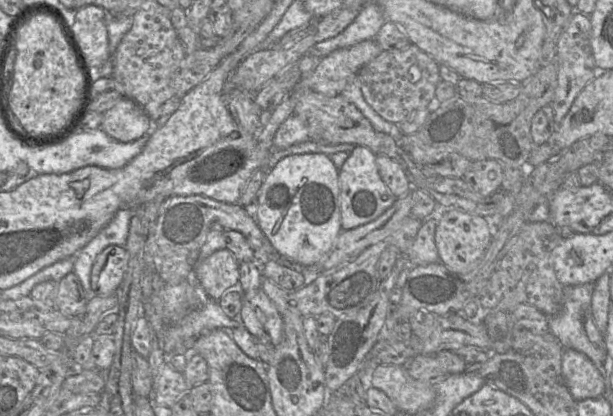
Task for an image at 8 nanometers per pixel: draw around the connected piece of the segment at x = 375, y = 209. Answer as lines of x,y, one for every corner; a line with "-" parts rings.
361,145
355,146
340,168
339,186
342,230
356,228
375,220
397,200
380,176
376,154

